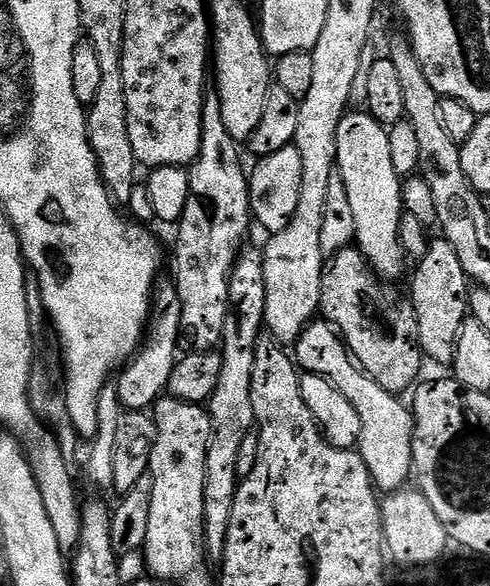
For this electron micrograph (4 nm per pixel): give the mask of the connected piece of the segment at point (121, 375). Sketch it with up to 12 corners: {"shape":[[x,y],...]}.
{"shape":[[152,294],[156,320],[117,374],[126,411],[146,411],[167,392],[180,358],[180,295]]}

